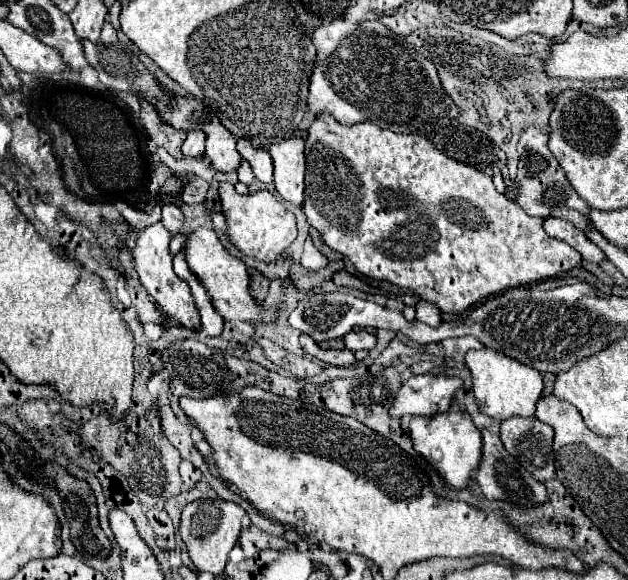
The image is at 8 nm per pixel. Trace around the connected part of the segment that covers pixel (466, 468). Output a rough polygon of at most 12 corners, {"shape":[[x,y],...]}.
{"shape":[[464,409],[414,415],[414,449],[466,487],[482,439]]}

